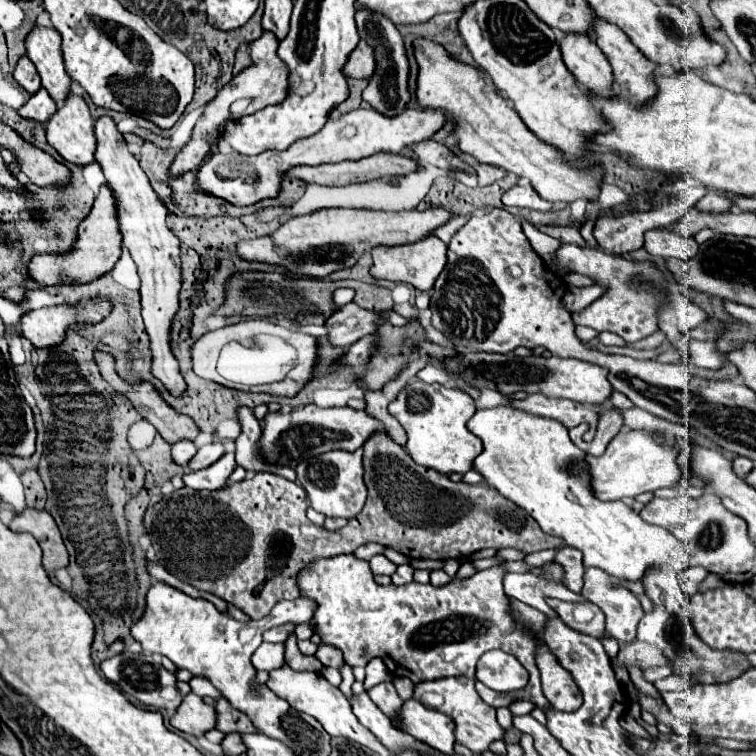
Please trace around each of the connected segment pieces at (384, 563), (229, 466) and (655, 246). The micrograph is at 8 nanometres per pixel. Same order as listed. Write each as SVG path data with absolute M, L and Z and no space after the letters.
M375 554L371 560L369 560L369 564L371 564L371 570L373 570L373 574L393 574L395 572L395 564L391 564L383 554Z
M225 454L213 466L185 474L183 480L185 480L185 486L193 488L193 490L221 490L227 486L229 476L235 470L235 466L237 466L235 456Z
M663 228L645 232L645 244L643 248L651 256L661 258L679 258L679 260L691 260L697 254L697 242L693 238L683 238L679 234L667 232Z

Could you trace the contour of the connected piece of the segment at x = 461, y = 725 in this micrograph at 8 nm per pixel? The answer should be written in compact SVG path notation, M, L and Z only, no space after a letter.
M445 678L445 680L433 680L433 682L421 682L415 686L415 700L423 702L429 708L441 710L443 714L449 714L455 720L455 738L459 744L465 744L475 754L481 754L489 750L489 744L495 740L505 738L505 730L499 726L495 718L495 708L489 708L475 690L473 680L465 678Z

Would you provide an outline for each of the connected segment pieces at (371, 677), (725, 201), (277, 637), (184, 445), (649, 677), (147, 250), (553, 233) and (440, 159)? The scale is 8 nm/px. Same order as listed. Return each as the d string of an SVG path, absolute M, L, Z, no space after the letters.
M373 658L373 660L365 666L365 670L367 670L367 678L365 678L363 686L365 686L365 690L367 690L367 692L369 692L373 686L377 686L377 684L381 684L381 682L389 682L389 680L391 680L391 674L387 672L385 664L383 664L379 658Z
M707 192L699 202L697 208L703 212L727 212L733 208L733 202L727 196L721 196L717 192Z
M281 624L277 628L271 628L263 634L265 642L285 642L295 632L295 624Z
M181 440L181 442L173 444L173 460L185 470L189 470L189 460L195 456L195 452L197 452L197 448L189 440Z
M659 666L659 668L647 668L647 670L643 670L643 678L647 680L647 682L655 682L655 680L659 680L659 678L665 678L665 676L669 676L671 674L671 666Z
M103 116L95 122L95 136L97 136L95 160L101 164L105 180L113 190L113 198L117 200L117 220L121 228L123 246L135 260L141 278L143 322L151 340L151 354L153 354L151 374L159 378L173 396L181 396L187 390L187 384L179 372L179 364L169 344L169 328L173 324L173 316L179 312L179 290L181 290L179 240L165 224L167 218L165 204L153 192L145 172L141 170L135 156L127 150L123 134L115 128L115 122L109 116Z
M539 226L539 230L551 238L557 238L561 244L577 244L581 248L587 246L579 230L573 226Z
M425 140L421 144L415 144L411 148L417 156L417 160L425 166L425 164L433 164L439 168L459 168L465 172L473 172L471 166L467 166L459 156L455 156L445 144L439 144L435 140Z

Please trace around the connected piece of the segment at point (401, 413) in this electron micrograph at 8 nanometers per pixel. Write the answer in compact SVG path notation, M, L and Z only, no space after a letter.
M411 382L403 392L399 392L399 396L389 404L389 414L395 416L399 420L399 424L405 428L409 440L407 440L407 452L409 456L427 468L433 468L441 474L465 474L469 470L473 470L473 460L481 454L481 440L477 436L473 436L471 432L465 430L465 416L471 416L471 412L475 412L475 402L473 398L459 390L459 388L447 388L443 384L425 384L425 382Z

